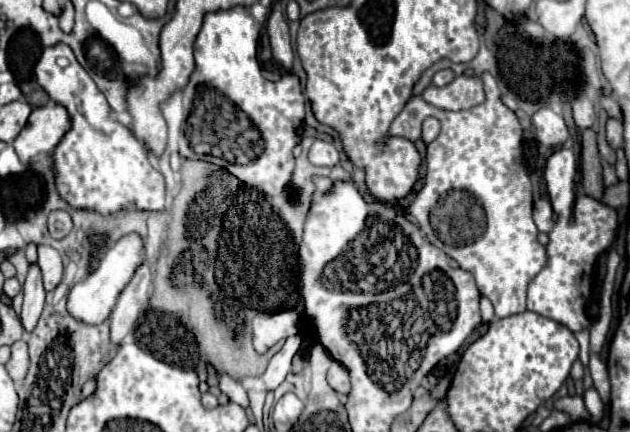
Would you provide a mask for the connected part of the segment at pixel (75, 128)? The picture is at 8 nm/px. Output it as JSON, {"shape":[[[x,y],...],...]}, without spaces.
{"shape":[[[57,43],[47,47],[41,59],[35,65],[37,83],[45,89],[45,93],[59,105],[63,105],[71,117],[71,127],[53,149],[53,169],[55,169],[55,185],[59,189],[61,199],[65,199],[73,209],[91,209],[101,215],[111,215],[117,211],[165,211],[165,179],[163,175],[151,165],[147,149],[143,143],[131,133],[129,127],[111,119],[111,107],[105,95],[97,89],[97,85],[88,71],[77,63],[73,51]]]}

